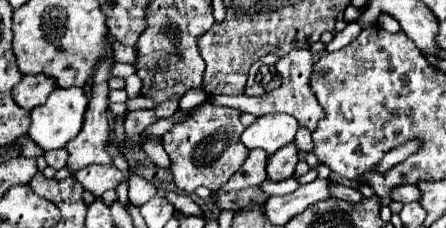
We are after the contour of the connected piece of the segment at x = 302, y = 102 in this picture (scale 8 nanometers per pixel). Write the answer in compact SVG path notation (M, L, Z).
M297 49L291 51L289 55L281 57L275 65L279 77L281 77L281 85L269 93L259 95L257 97L247 96L245 94L237 96L229 95L208 95L206 102L215 105L222 105L235 108L241 112L253 113L257 117L267 115L267 113L289 113L293 115L301 125L313 129L317 125L317 119L321 119L321 105L317 103L317 99L313 97L311 89L309 89L309 77L313 73L313 55L311 51L305 49Z

